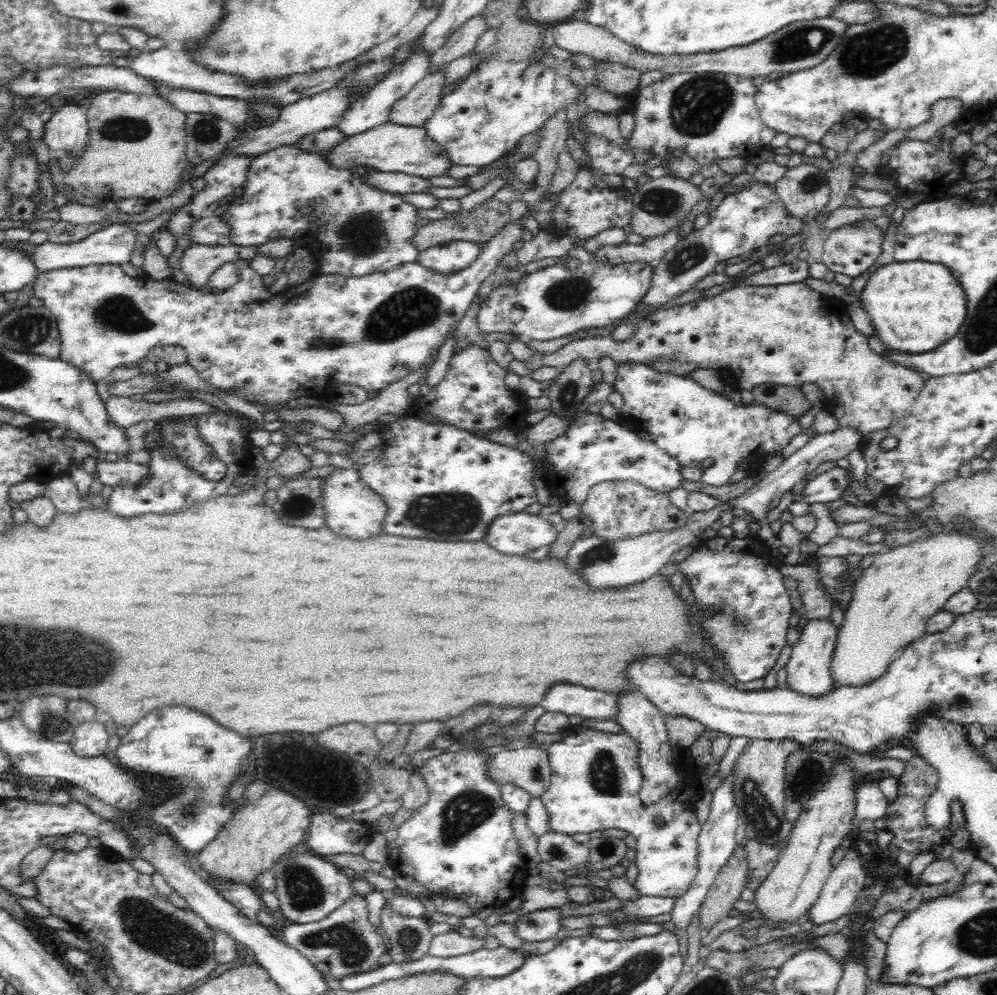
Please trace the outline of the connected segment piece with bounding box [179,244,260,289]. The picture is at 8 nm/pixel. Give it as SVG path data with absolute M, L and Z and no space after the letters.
M192 244L181 258L179 267L194 289L207 285L210 276L225 263L238 260L250 260L258 254L258 245L249 246L208 246Z

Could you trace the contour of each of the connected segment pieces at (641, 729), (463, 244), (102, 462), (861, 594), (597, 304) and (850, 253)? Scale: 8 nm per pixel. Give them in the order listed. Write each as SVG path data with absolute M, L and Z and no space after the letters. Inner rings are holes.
M625 689L616 693L618 713L615 722L622 727L624 735L632 737L640 745L640 767L643 783L639 799L644 807L654 804L662 794L678 784L678 765L671 751L668 730L663 722L664 716L640 692Z
M455 239L419 253L417 262L439 274L451 274L465 270L481 254L481 246L465 239Z
M102 456L102 459L96 459L94 476L97 486L129 486L140 478L146 478L146 465L126 461L124 458L108 461Z
M942 533L924 537L906 546L875 554L875 559L853 582L850 602L844 611L844 618L838 626L832 658L830 675L835 688L850 686L862 688L870 686L889 669L901 652L915 640L926 634L927 622L940 611L946 600L966 586L970 574L976 570L980 560L980 545L966 535Z
M576 246L572 252L562 256L558 264L527 274L518 288L496 288L492 294L479 306L477 323L482 333L492 332L512 333L523 340L537 340L540 342L556 340L574 334L582 328L590 326L608 327L615 321L626 316L638 301L642 299L644 292L650 287L650 279L653 267L646 264L625 264L622 266L599 266L594 261L592 253L588 253L582 246ZM566 258L578 260L578 268L566 270Z
M863 219L852 224L845 223L840 228L830 231L821 256L822 263L830 272L855 279L866 274L878 262L878 257L882 255L882 250L884 250L885 232L872 221Z

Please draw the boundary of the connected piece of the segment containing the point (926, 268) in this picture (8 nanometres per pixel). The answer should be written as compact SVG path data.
M886 262L868 278L860 299L864 310L870 315L874 334L890 351L921 354L937 350L946 340L958 334L966 318L966 294L960 282L950 274L946 266L932 262Z

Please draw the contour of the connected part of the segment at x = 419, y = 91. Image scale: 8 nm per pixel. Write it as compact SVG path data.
M443 70L426 74L406 96L394 103L389 120L399 125L422 127L440 101L443 87Z

